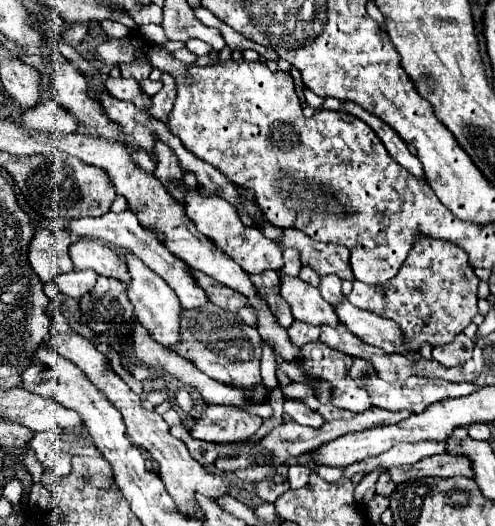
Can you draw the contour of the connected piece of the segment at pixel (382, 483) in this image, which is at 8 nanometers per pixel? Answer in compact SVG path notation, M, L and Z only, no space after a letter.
M384 470L384 472L378 476L378 480L376 480L376 494L390 496L390 494L394 492L394 486L396 486L396 484L392 484L390 478L388 478L388 470Z

